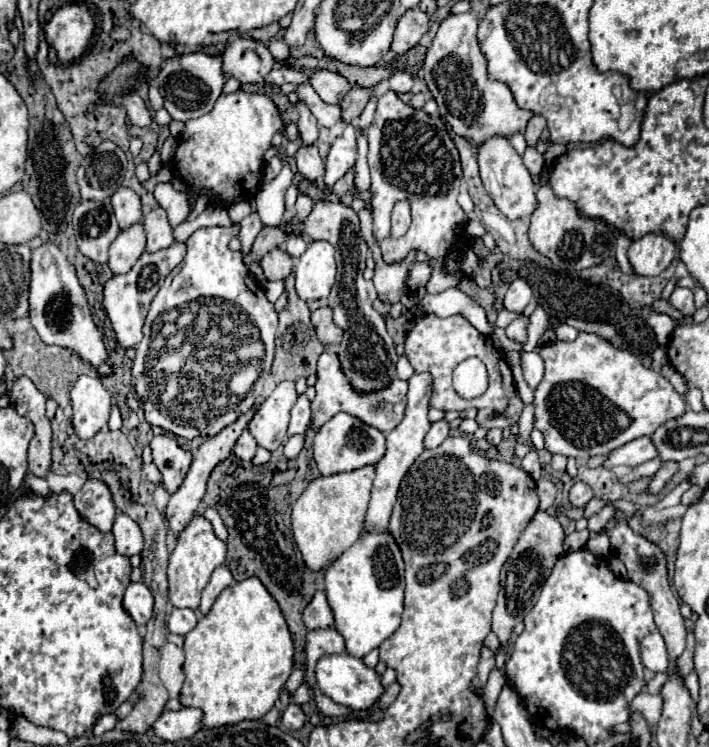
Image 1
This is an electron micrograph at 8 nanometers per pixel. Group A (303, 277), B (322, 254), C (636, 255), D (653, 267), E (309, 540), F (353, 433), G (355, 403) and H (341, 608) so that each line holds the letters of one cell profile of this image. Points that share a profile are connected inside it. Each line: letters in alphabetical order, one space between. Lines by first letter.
A B
C D
E
F
G
H

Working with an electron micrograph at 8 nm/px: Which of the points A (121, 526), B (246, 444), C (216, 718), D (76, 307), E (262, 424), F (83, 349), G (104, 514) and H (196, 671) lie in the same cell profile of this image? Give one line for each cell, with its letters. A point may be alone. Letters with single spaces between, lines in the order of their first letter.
A
B
C H
D F
E
G

